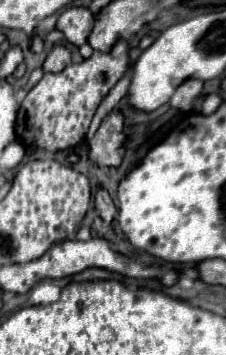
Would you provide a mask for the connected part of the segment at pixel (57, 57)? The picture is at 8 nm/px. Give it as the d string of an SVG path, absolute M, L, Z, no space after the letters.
M56 46L56 48L52 48L52 52L48 54L42 70L44 70L44 72L62 72L70 62L72 62L70 50L68 50L66 46Z

